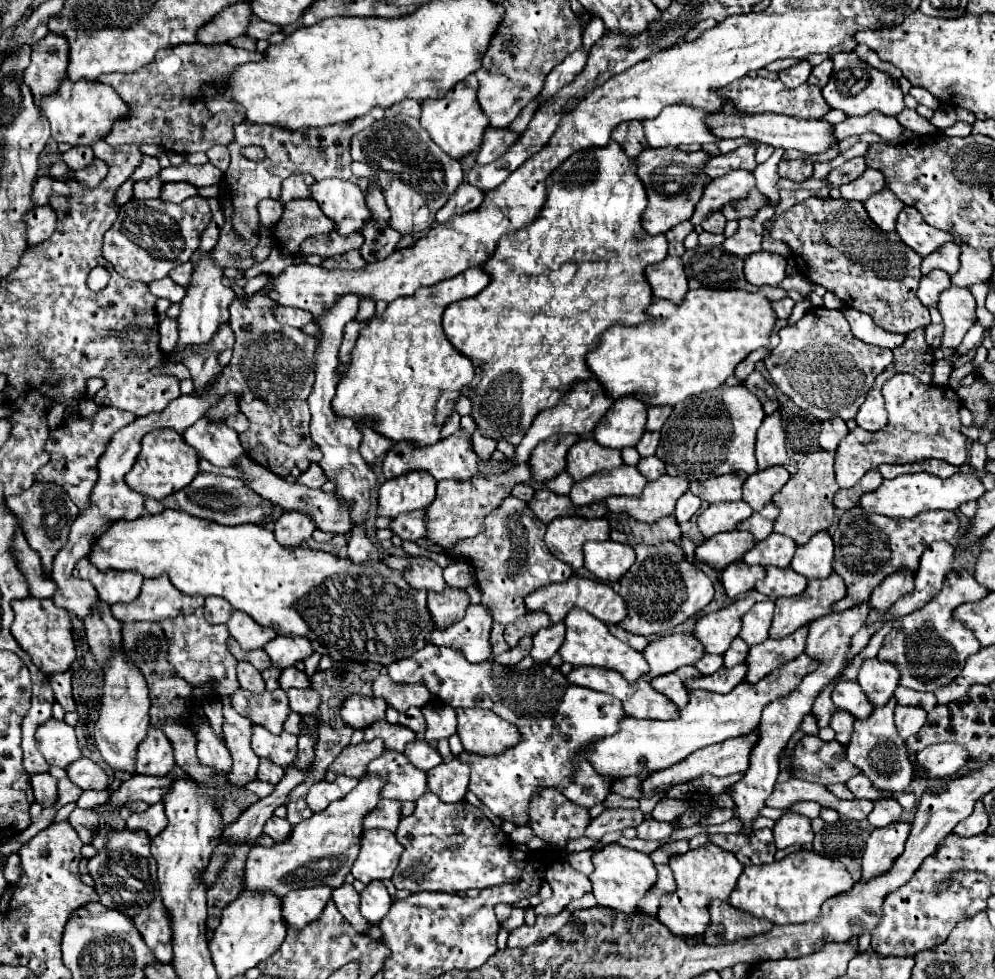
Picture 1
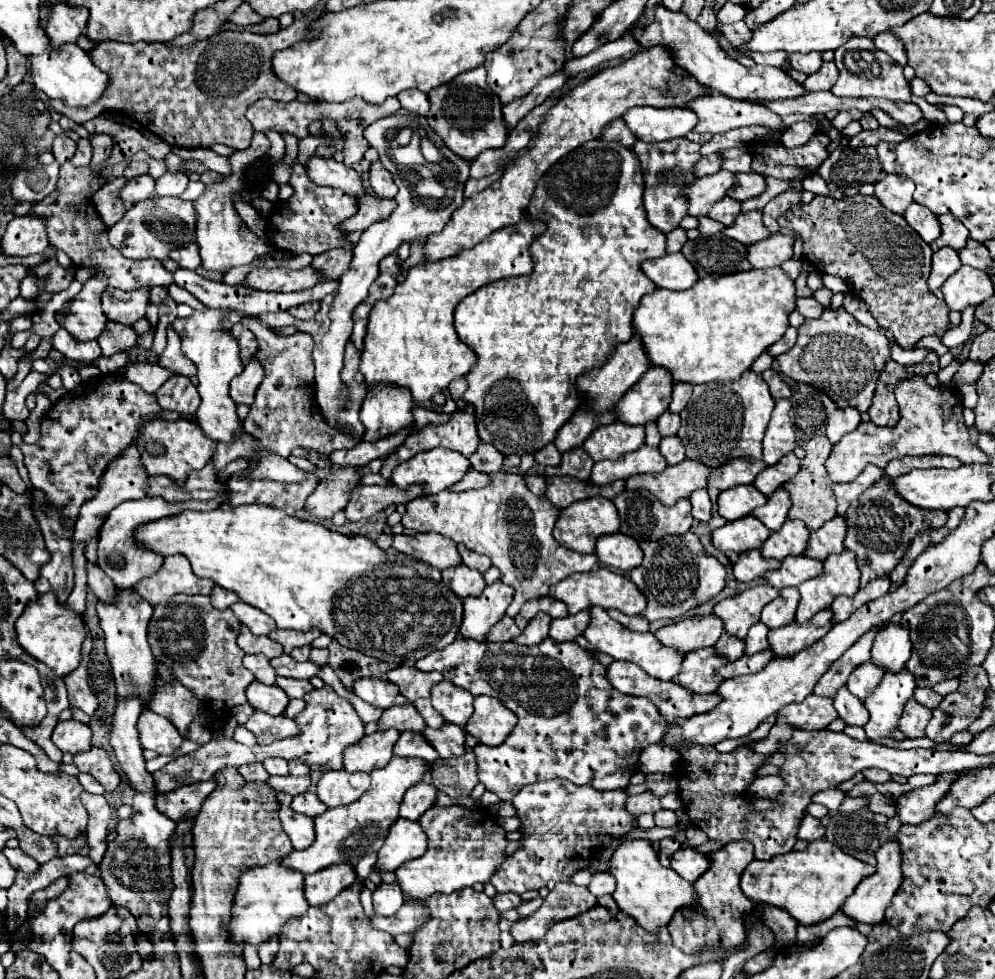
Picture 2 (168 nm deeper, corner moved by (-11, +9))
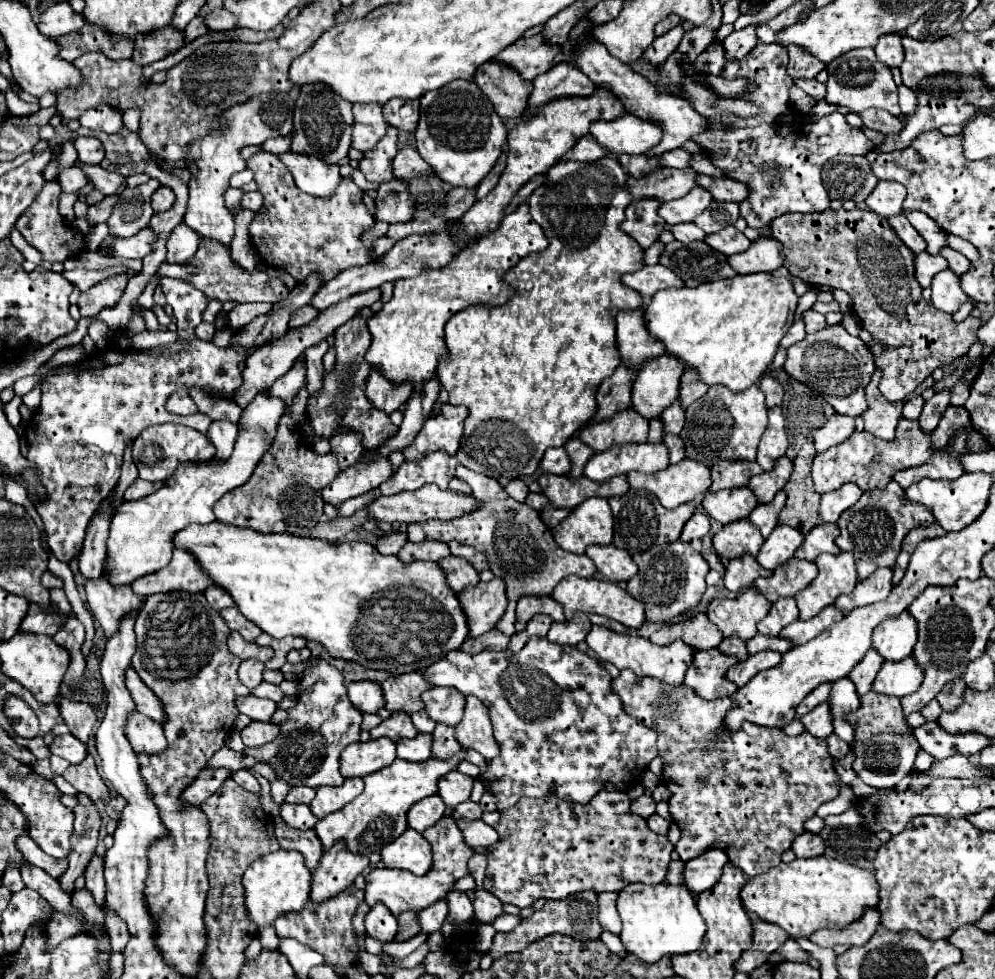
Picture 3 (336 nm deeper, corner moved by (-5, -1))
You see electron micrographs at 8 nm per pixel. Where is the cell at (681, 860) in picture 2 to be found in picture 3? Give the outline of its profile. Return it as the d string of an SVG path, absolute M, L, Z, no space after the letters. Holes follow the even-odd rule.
M710 848L706 854L686 862L684 868L684 878L690 890L694 892L704 892L710 890L722 876L722 868L730 862L726 856L726 850L720 848Z

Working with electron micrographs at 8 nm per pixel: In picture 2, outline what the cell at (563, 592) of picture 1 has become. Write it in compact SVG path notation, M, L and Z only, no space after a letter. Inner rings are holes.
M604 566L590 570L590 572L568 576L564 582L554 584L548 596L562 600L568 606L568 614L576 614L576 612L588 610L592 606L602 606L606 610L616 608L628 616L634 616L634 614L642 614L642 610L646 608L646 598L640 594L640 590L634 586L634 582L630 582L626 576L616 574Z

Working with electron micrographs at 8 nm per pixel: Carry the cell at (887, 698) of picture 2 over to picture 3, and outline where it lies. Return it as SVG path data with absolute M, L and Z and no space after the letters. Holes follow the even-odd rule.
M906 656L900 662L886 660L872 684L874 692L878 694L888 694L902 698L906 694L912 694L924 680L924 672L914 660L914 656Z

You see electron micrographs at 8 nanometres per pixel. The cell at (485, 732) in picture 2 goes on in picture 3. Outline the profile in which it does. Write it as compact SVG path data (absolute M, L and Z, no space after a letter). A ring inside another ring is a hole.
M466 696L466 712L460 724L454 728L454 736L464 748L480 752L486 760L492 760L500 752L492 734L488 708L476 696Z

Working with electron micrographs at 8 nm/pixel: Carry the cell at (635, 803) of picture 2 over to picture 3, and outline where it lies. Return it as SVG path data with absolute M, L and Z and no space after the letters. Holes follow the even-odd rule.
M642 794L640 798L636 798L636 800L632 802L632 812L638 814L638 816L648 818L648 816L652 816L652 814L656 812L656 800L654 800L652 796Z

